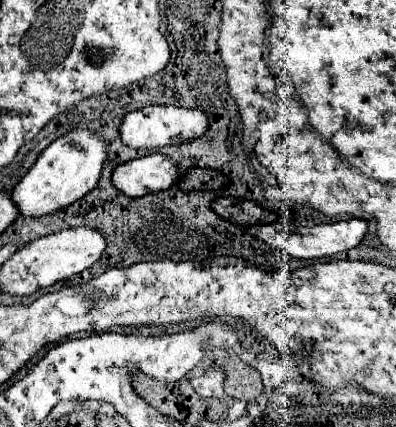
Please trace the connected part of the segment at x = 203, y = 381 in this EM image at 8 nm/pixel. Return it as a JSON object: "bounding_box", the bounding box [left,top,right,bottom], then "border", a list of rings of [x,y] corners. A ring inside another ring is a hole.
{"bounding_box":[189,368,225,398],"border":[[[215,368],[211,370],[207,376],[201,376],[201,378],[191,378],[189,382],[193,384],[195,392],[203,398],[211,398],[211,396],[217,396],[217,398],[223,398],[225,392],[223,392],[223,380],[225,380],[225,374]]]}

